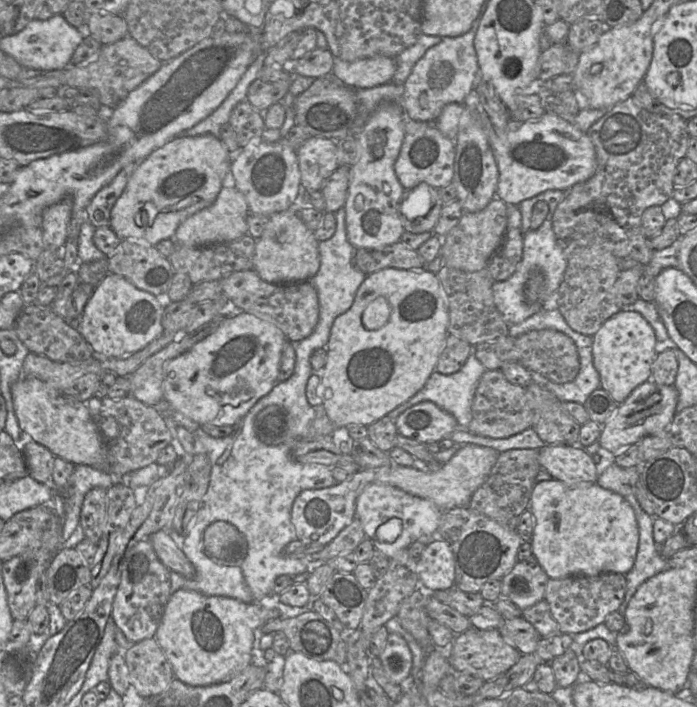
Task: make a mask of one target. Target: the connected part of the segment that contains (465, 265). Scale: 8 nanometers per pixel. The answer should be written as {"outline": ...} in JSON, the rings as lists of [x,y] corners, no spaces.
{"outline":[[[495,196],[481,211],[464,213],[456,227],[446,235],[441,248],[444,265],[464,272],[476,272],[488,267],[491,257],[502,243],[508,224],[508,207]]]}

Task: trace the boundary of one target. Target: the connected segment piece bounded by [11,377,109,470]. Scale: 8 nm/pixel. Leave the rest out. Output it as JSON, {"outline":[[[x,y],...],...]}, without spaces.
{"outline":[[[21,377],[11,388],[20,429],[35,442],[75,466],[88,465],[109,470],[107,452],[101,434],[85,402],[66,395],[36,378]]]}

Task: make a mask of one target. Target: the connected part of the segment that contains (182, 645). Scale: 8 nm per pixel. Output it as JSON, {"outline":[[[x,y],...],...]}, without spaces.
{"outline":[[[180,589],[172,593],[168,599],[168,602],[164,608],[162,618],[159,622],[157,630],[155,632],[155,639],[164,652],[168,662],[171,665],[173,675],[183,683],[190,686],[206,686],[214,683],[225,682],[232,679],[236,674],[241,672],[245,667],[251,663],[251,652],[254,642],[254,630],[262,627],[269,620],[279,618],[280,611],[276,606],[276,602],[271,596],[265,597],[263,600],[252,603],[245,603],[237,599],[226,596],[207,596],[202,593],[193,590]]]}

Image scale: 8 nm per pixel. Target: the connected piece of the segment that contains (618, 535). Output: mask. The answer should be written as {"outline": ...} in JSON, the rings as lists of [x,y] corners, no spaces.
{"outline":[[[552,478],[534,483],[529,509],[535,517],[530,541],[532,553],[549,578],[596,576],[604,573],[625,575],[632,569],[638,551],[639,530],[633,508],[621,495],[596,482],[568,483]]]}

